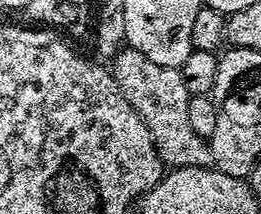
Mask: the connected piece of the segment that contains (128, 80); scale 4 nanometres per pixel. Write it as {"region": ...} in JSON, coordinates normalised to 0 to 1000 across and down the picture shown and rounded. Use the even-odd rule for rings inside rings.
{"region":[[[479,220],[429,271],[425,336],[487,481],[502,481],[533,556],[548,556],[602,692],[602,720],[617,734],[621,776],[670,790],[701,780],[778,790],[812,776],[816,729],[801,701],[797,654],[747,631],[716,556],[716,500],[732,439],[701,388],[690,322],[609,313],[609,294],[579,294],[563,257]]]}

